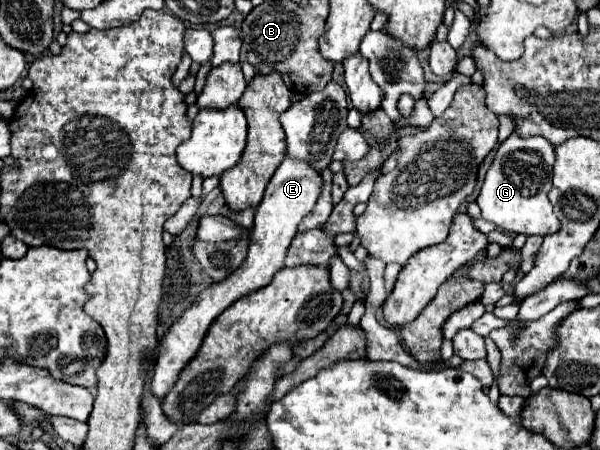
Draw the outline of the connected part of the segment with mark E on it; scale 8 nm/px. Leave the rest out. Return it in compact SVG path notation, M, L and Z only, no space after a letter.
M289 157L279 165L279 169L275 171L275 175L271 177L265 197L257 207L257 215L255 215L255 223L251 229L251 237L249 237L249 251L245 261L241 263L241 267L231 273L227 279L217 281L213 285L209 285L207 289L203 289L197 299L193 301L191 307L187 307L183 311L183 315L165 331L165 335L161 337L161 347L159 347L159 355L155 361L155 373L151 379L151 393L161 401L165 399L165 395L171 391L171 387L175 385L181 369L185 369L185 365L197 355L205 333L209 331L211 323L219 317L219 313L223 313L233 301L269 285L269 281L273 279L273 275L283 269L283 261L289 249L289 243L293 241L295 233L297 233L297 225L301 223L301 219L313 211L317 197L321 193L323 187L323 179L321 175L313 173L313 169L309 169L309 165L305 165L305 161L289 161Z

